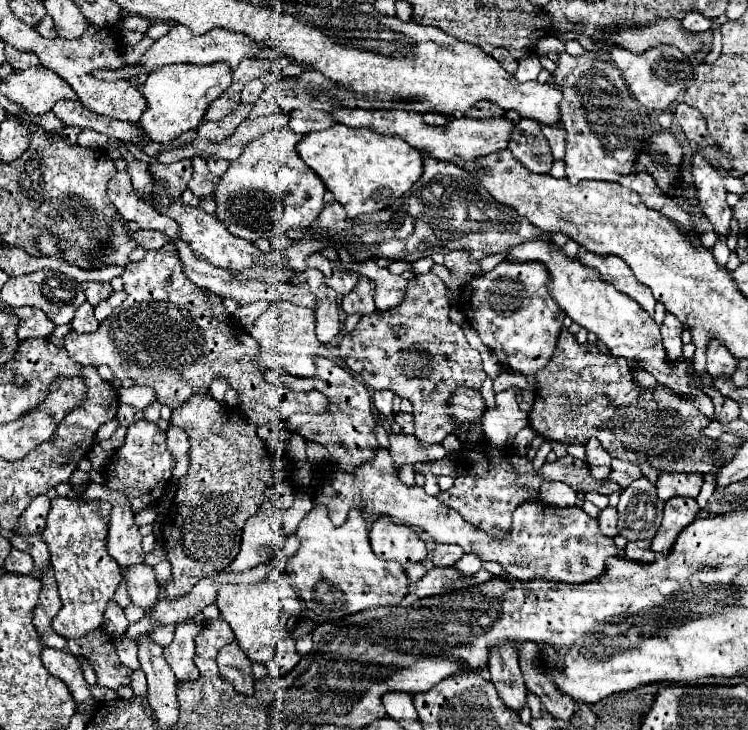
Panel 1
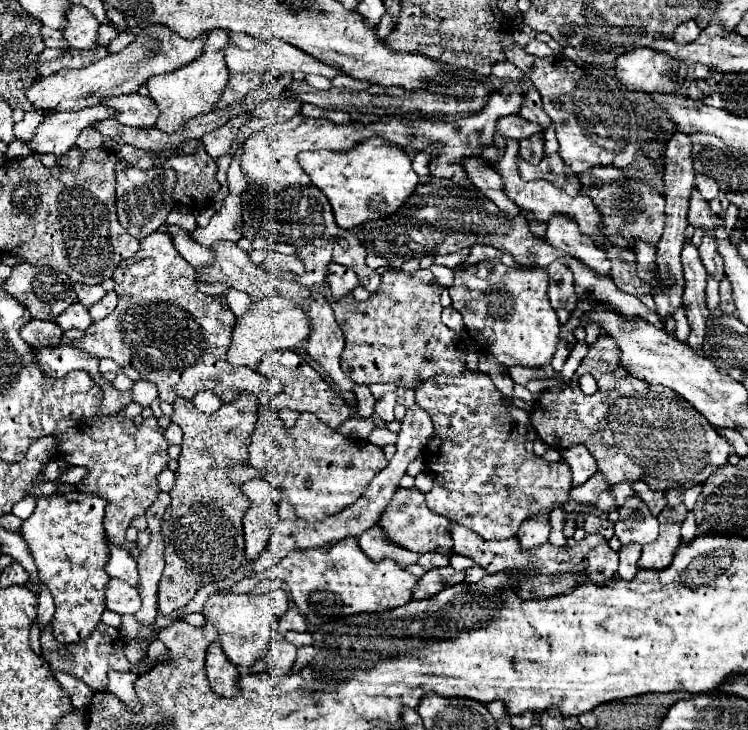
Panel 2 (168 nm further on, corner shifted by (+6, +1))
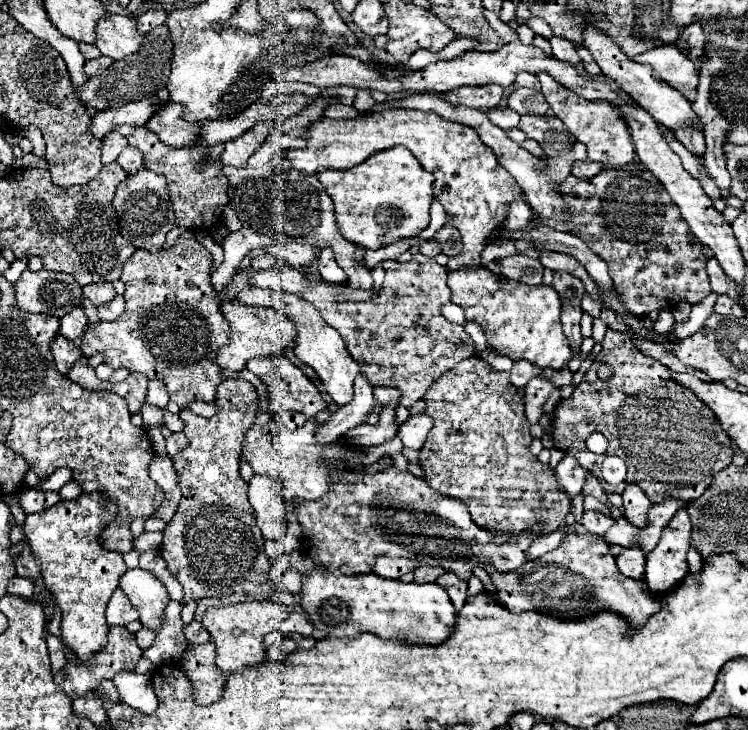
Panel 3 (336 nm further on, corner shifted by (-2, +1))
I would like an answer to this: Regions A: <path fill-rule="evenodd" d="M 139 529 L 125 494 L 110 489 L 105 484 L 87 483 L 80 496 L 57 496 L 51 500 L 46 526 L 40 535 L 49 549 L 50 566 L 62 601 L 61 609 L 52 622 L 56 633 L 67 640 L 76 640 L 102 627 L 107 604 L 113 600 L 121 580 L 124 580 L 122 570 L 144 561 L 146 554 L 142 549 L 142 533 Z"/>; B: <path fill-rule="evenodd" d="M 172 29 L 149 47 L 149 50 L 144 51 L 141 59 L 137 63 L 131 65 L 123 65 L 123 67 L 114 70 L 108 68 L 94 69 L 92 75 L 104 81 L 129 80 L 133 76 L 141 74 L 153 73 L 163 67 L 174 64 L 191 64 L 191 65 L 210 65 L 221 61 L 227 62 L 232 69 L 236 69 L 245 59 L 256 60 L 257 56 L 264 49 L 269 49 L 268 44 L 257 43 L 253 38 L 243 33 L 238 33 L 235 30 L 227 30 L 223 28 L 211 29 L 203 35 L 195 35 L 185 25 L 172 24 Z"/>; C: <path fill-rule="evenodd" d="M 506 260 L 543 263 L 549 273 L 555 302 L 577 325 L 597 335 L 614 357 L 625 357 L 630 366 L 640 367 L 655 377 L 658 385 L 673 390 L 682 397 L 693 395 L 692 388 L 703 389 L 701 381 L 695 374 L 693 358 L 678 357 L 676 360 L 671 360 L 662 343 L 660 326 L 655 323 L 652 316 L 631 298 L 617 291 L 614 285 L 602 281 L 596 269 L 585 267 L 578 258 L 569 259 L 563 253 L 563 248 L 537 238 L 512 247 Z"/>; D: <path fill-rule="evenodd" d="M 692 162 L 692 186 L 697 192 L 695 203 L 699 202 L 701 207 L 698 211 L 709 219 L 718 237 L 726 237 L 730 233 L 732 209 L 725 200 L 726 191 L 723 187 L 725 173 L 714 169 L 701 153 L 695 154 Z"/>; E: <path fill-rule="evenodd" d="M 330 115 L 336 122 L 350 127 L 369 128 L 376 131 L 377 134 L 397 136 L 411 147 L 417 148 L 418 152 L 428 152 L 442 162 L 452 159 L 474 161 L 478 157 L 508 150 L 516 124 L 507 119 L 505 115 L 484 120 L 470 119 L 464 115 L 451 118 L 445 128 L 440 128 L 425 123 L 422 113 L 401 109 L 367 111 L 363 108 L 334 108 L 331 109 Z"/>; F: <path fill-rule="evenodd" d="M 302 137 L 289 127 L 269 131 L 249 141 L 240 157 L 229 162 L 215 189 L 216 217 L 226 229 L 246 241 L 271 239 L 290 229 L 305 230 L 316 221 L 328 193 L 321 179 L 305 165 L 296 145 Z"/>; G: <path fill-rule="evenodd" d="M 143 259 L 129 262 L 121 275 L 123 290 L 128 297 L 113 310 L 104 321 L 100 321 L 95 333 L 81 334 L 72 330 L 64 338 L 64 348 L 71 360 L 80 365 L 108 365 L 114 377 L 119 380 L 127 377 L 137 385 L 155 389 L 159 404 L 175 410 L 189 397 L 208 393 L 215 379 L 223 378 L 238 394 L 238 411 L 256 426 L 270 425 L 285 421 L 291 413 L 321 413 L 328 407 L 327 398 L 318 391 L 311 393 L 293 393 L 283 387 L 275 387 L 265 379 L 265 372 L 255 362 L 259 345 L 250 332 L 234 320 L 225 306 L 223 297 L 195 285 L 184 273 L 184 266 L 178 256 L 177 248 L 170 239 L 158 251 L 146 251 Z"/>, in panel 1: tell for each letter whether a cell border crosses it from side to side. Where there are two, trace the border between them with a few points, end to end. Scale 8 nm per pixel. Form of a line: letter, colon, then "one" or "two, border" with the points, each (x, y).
A: two, border (80, 496), (84, 500), (104, 499), (111, 506), (106, 532), (106, 550), (122, 569)
B: one
C: one
D: one
E: one
F: one
G: one

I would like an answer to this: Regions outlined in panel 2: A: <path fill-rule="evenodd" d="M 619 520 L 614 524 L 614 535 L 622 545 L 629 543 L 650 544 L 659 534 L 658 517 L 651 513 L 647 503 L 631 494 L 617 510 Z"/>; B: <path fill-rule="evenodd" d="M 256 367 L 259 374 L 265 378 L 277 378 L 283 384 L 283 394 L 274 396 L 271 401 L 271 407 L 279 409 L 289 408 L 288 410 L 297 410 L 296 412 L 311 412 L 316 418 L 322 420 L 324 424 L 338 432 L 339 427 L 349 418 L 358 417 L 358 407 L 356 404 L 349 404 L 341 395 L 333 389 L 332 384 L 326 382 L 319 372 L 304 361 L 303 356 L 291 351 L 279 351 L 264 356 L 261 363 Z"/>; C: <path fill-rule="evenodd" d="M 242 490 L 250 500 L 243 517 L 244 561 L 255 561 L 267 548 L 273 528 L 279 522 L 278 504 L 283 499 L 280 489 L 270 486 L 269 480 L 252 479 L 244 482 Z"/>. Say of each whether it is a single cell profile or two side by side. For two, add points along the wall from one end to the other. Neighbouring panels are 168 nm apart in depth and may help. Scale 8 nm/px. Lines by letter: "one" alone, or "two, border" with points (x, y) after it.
A: one
B: one
C: one

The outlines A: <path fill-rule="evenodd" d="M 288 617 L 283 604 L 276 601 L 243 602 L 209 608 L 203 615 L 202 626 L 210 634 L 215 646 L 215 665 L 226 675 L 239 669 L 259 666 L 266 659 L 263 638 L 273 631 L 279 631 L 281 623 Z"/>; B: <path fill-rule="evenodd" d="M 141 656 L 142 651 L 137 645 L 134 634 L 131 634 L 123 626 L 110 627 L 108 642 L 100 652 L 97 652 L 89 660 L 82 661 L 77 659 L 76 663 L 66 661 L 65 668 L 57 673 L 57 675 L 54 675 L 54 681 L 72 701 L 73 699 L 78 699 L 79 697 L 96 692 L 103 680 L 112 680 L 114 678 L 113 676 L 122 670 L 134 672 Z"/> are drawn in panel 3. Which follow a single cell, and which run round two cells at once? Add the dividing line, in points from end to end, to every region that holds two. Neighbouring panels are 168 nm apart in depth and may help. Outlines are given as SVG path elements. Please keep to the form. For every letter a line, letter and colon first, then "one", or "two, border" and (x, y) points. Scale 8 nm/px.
A: one
B: one

